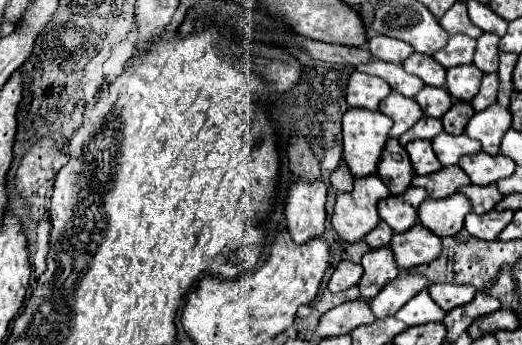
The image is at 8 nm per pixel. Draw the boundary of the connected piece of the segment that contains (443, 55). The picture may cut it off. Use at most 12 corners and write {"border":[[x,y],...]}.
{"border":[[449,37],[433,55],[445,69],[473,63],[475,39]]}

